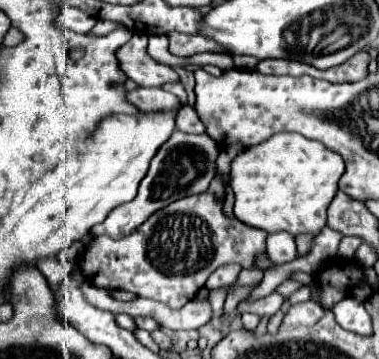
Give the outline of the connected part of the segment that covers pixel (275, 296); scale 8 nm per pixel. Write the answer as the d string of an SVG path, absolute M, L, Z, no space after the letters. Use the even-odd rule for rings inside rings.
M275 291L275 293L267 295L265 299L259 299L259 301L255 301L255 303L239 303L237 313L249 311L249 313L257 313L257 315L267 315L267 317L271 317L271 315L275 315L275 313L281 309L281 305L283 305L285 301L287 301L287 299Z

